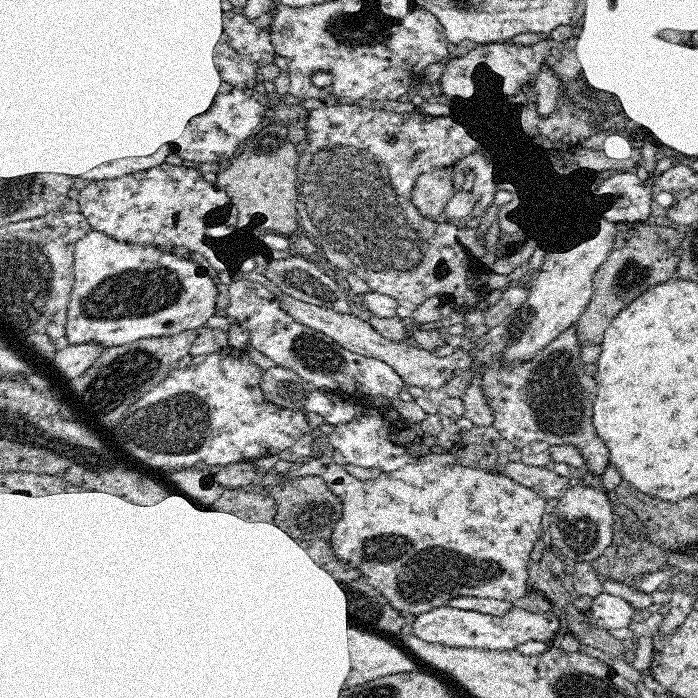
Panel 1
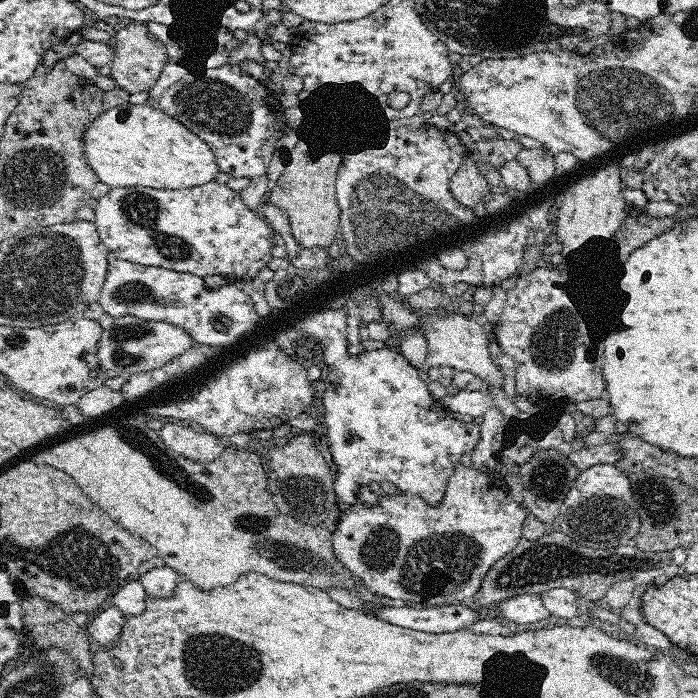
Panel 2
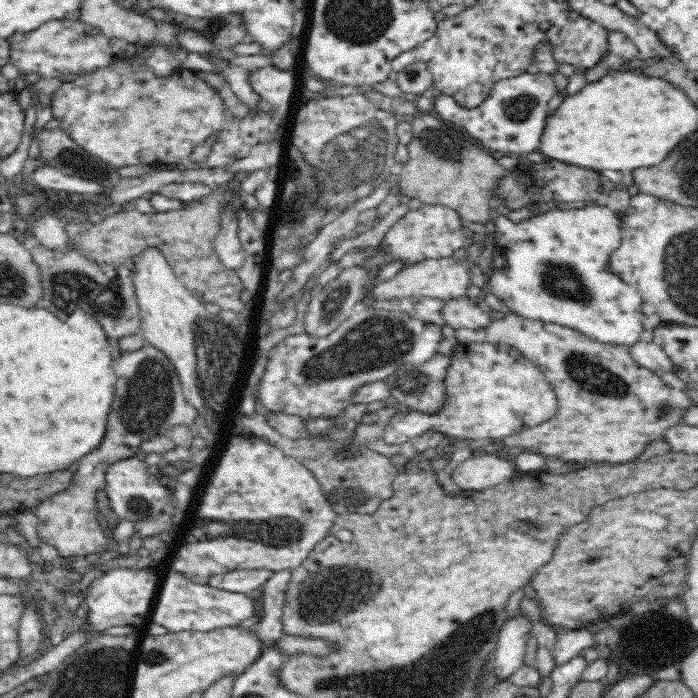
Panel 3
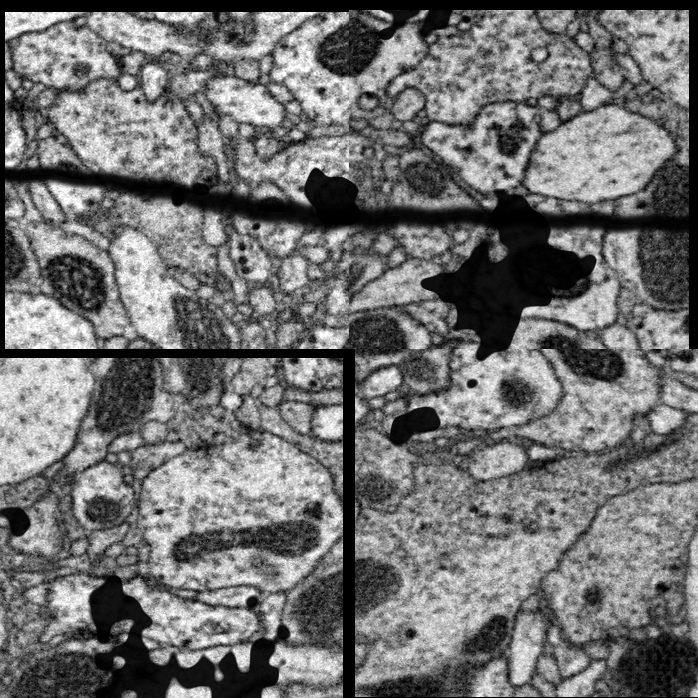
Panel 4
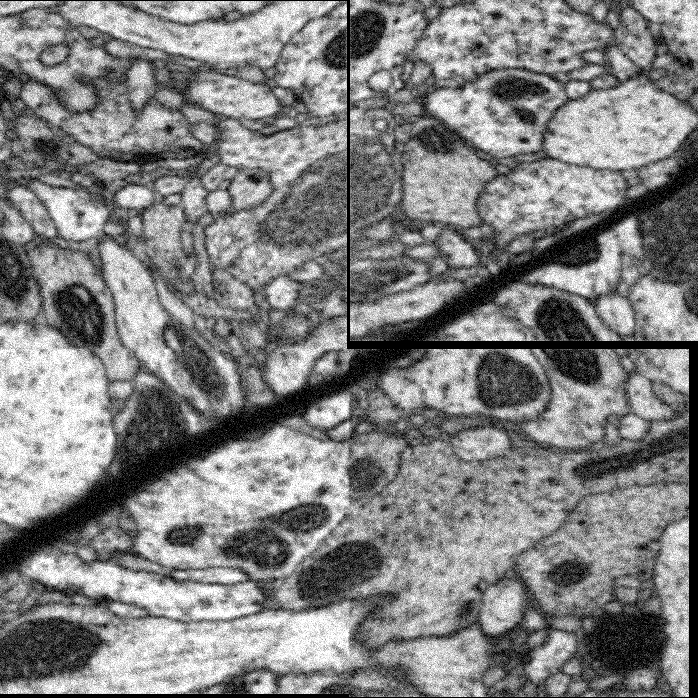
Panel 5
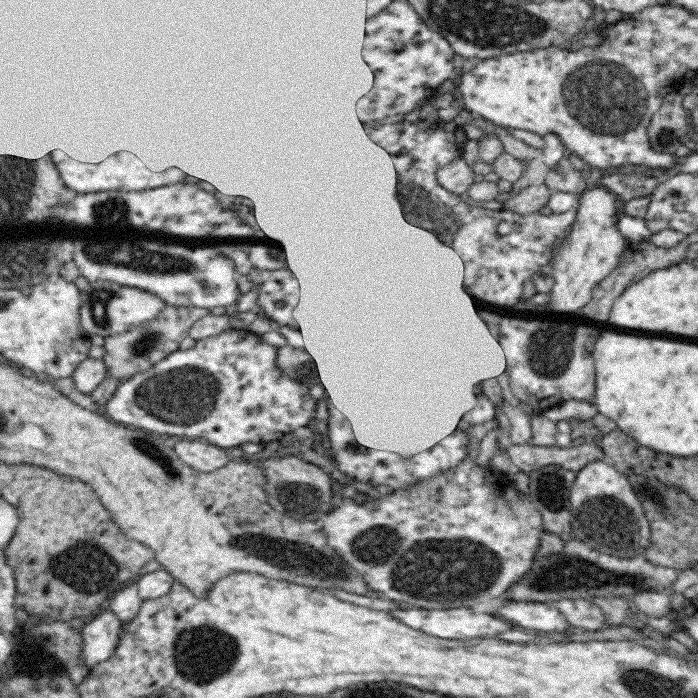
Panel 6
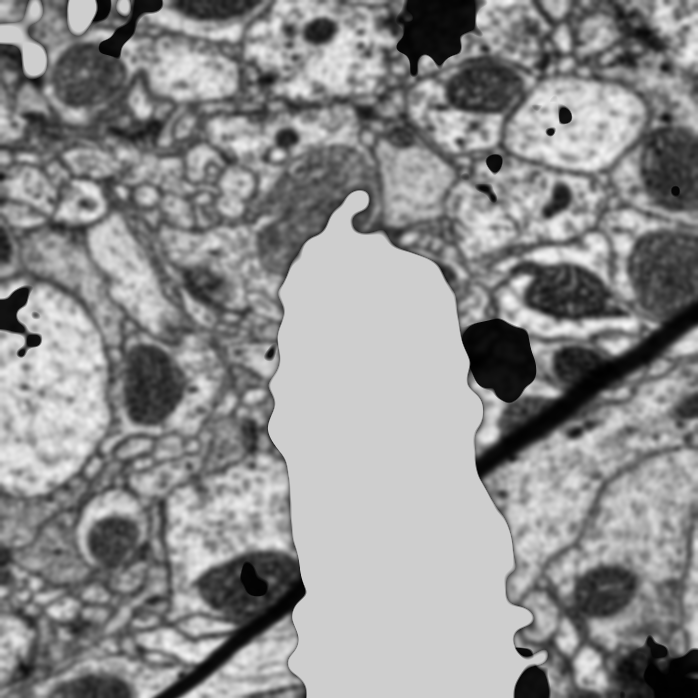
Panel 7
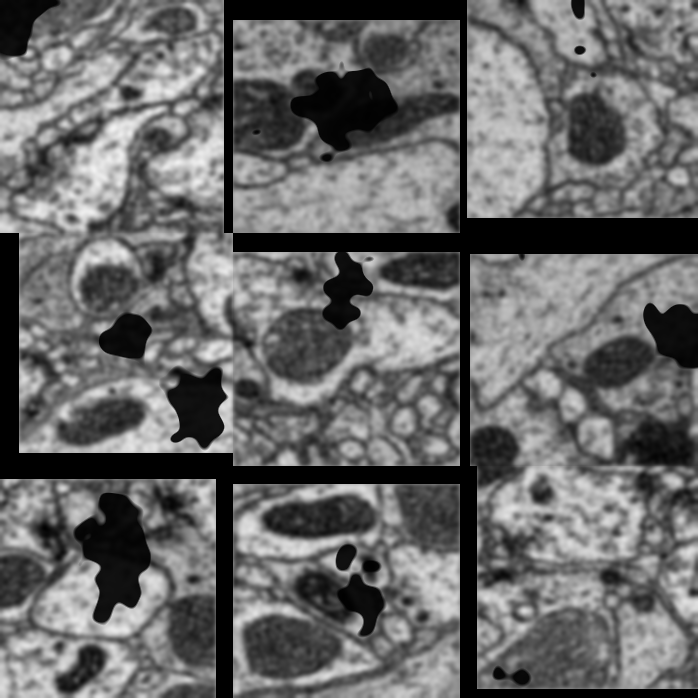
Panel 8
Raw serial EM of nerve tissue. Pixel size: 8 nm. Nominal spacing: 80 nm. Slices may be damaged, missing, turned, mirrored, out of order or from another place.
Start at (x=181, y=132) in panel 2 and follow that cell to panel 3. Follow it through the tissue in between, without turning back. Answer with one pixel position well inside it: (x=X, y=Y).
(x=632, y=120)

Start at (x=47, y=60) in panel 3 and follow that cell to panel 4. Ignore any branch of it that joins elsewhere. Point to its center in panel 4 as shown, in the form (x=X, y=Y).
(x=56, y=58)

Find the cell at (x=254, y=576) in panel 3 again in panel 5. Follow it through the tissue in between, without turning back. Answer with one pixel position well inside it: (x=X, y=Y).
(x=221, y=575)

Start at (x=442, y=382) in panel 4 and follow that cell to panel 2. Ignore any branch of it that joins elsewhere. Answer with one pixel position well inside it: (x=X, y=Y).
(x=298, y=346)

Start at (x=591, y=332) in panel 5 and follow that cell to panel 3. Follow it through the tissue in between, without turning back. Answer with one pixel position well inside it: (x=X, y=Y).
(x=615, y=409)

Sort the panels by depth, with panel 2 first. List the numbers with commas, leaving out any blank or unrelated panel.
2, 6, 8, 7, 1, 5, 4, 3

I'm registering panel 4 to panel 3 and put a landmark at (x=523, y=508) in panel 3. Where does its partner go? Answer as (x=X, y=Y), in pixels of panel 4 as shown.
(x=530, y=506)

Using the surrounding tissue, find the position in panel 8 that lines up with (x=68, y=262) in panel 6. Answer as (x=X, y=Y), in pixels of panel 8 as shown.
(x=387, y=526)

